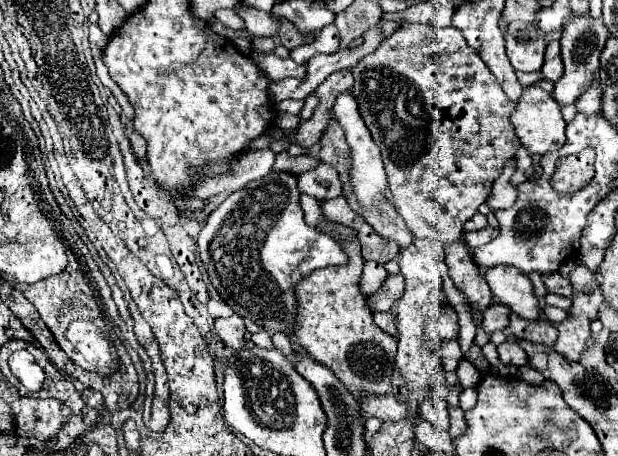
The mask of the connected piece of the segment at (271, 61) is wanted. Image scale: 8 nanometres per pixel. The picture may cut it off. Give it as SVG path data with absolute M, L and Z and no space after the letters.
M254 51L250 53L250 57L256 57L256 65L268 73L268 77L272 81L284 79L284 77L296 77L296 79L304 79L306 77L306 63L298 65L292 59L280 59L274 53L266 53L266 55L256 55Z

